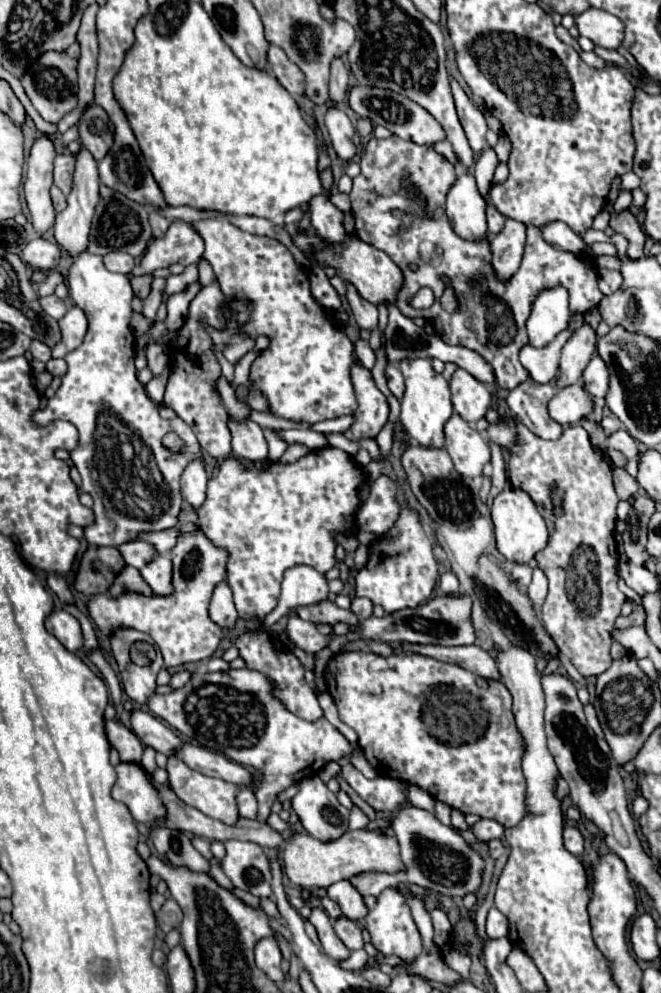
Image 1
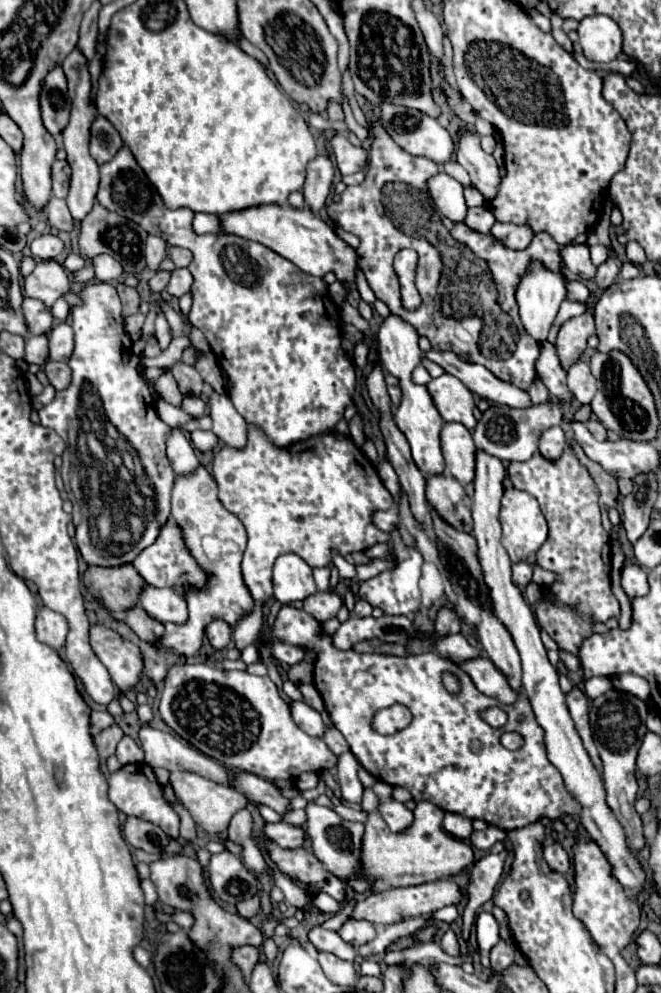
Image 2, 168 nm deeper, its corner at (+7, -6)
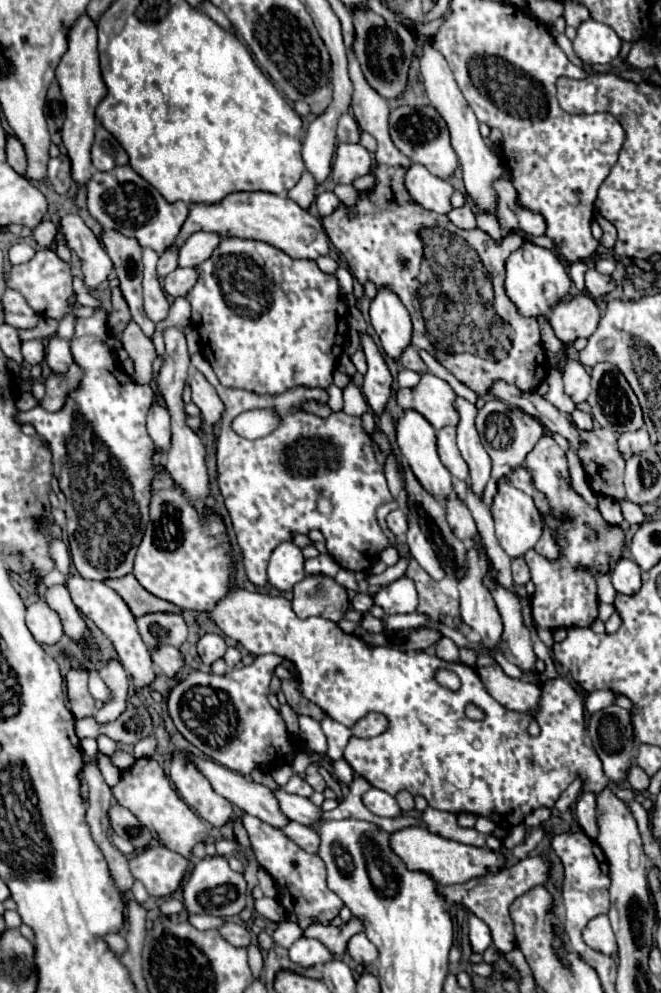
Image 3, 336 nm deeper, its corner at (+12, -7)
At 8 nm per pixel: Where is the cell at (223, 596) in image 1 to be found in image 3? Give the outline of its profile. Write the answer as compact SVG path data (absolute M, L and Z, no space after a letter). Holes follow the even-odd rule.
M204 634L198 640L198 656L202 658L204 664L212 664L218 658L222 658L226 652L226 642L220 634Z

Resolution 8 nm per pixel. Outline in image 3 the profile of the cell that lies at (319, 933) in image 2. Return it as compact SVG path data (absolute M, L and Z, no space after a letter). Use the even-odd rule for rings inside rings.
M300 938L296 940L290 950L288 950L288 956L294 964L302 966L302 968L310 968L310 966L316 966L316 964L324 964L328 960L332 960L332 952L322 946L318 940L312 940L312 938Z

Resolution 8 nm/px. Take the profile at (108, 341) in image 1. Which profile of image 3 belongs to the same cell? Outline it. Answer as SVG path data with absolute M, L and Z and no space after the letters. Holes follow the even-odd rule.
M96 310L92 318L80 318L76 322L76 334L70 340L74 362L84 368L84 378L80 386L68 394L66 404L58 412L46 412L36 406L26 412L18 412L18 424L32 424L38 436L46 438L52 446L52 462L60 464L60 488L66 494L66 530L70 540L70 558L78 574L86 580L110 580L122 578L132 572L132 562L136 548L142 542L144 528L148 522L148 504L152 476L156 468L152 466L154 444L146 432L146 414L154 402L154 392L150 386L140 386L130 380L130 376L118 366L114 352L104 342L108 338L106 312Z

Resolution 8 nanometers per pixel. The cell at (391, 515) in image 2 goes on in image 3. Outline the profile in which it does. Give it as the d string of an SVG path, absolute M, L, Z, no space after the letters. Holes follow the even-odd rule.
M392 510L386 518L386 524L388 524L388 528L392 530L394 536L404 536L406 528L408 528L408 518L402 510Z

